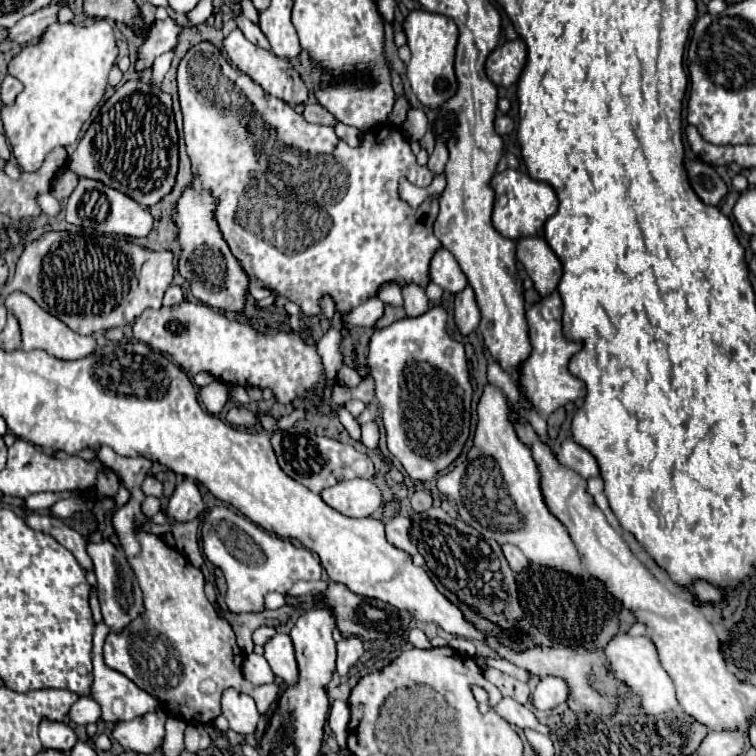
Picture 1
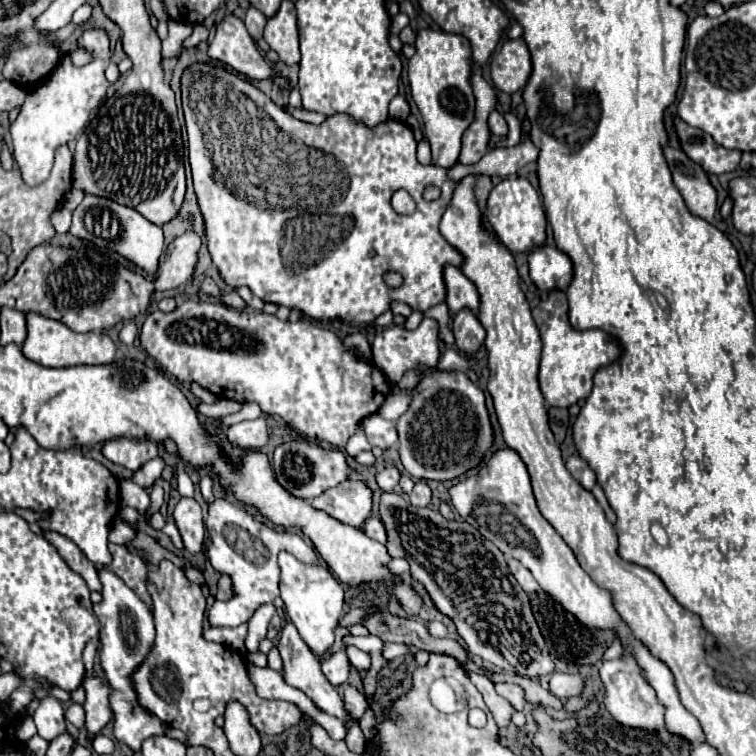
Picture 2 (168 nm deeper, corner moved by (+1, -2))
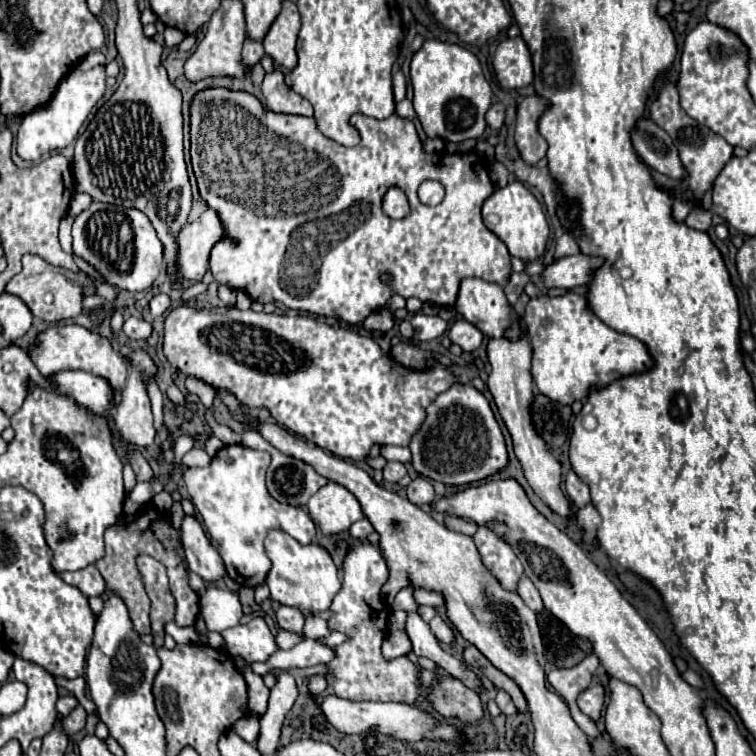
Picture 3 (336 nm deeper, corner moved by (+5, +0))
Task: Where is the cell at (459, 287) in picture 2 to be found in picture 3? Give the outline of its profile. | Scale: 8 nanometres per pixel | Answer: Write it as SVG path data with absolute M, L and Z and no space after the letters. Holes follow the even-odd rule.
M463 278L461 286L459 286L455 310L459 316L463 316L471 324L475 324L485 336L515 338L519 334L519 316L513 310L513 306L507 302L503 288L499 284L491 284L491 282L479 280L479 278Z

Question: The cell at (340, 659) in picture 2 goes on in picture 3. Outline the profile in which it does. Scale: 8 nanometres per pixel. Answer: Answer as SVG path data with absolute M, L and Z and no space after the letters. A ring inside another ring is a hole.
M315 674L311 678L311 682L309 682L309 690L315 692L315 694L323 694L327 686L329 686L329 682L327 682L327 676L325 674Z

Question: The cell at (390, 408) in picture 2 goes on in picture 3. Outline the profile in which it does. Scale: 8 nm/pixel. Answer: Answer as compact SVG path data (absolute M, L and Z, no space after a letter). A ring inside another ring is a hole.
M457 318L449 328L449 338L451 338L451 342L459 344L463 352L473 352L481 346L485 336L475 324L471 324L463 318Z

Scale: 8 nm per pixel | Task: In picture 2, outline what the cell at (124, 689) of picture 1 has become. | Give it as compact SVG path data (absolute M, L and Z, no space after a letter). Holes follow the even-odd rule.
M87 678L83 682L83 688L87 692L87 700L83 704L85 708L85 728L87 728L87 740L93 740L101 728L111 720L111 708L109 708L109 694L111 694L111 688L101 682L99 678Z

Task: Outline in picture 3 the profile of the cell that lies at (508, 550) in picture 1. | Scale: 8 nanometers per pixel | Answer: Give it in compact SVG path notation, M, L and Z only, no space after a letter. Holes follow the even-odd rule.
M523 574L523 576L519 578L519 582L517 582L517 592L519 592L519 596L523 598L523 602L525 602L531 610L535 610L535 612L541 612L541 610L543 610L541 596L539 596L537 588L533 586L533 582L531 582L525 574Z

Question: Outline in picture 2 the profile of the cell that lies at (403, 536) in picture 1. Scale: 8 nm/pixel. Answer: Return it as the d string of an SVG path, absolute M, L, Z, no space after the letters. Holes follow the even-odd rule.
M369 518L365 524L363 524L363 534L367 534L369 538L373 538L373 540L377 540L377 542L381 542L381 544L385 544L385 540L387 540L387 534L385 534L385 526L383 526L383 522L379 520L379 518Z

